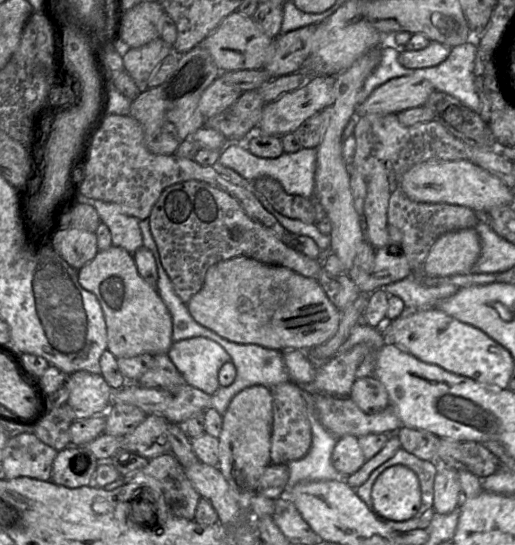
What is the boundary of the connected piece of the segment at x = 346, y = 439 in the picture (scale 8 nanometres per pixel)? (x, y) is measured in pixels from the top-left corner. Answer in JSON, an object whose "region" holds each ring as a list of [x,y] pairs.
{"region":[[[346,435],[337,440],[332,452],[332,464],[342,478],[357,472],[365,462],[357,437]]]}

